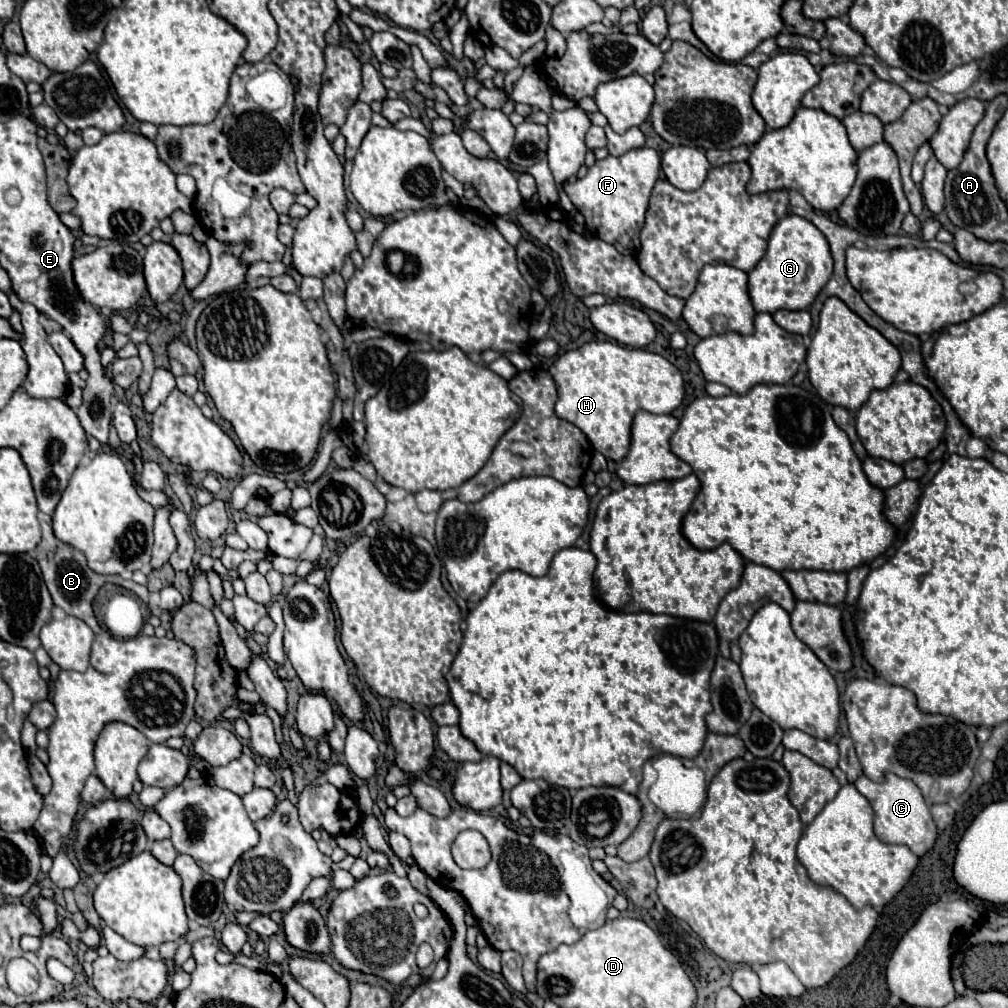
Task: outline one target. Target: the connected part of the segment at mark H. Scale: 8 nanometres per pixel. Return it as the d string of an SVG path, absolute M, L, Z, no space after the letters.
M587 342L581 348L569 350L553 360L553 364L549 366L549 374L553 376L559 394L555 414L561 420L575 424L589 438L597 452L615 462L619 462L627 454L631 440L631 420L637 410L647 410L653 414L671 414L683 402L685 394L681 372L669 360L649 350L629 348L615 342Z

